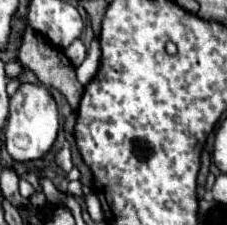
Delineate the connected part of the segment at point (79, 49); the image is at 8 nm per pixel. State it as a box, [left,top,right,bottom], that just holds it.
[61,40,87,68]

